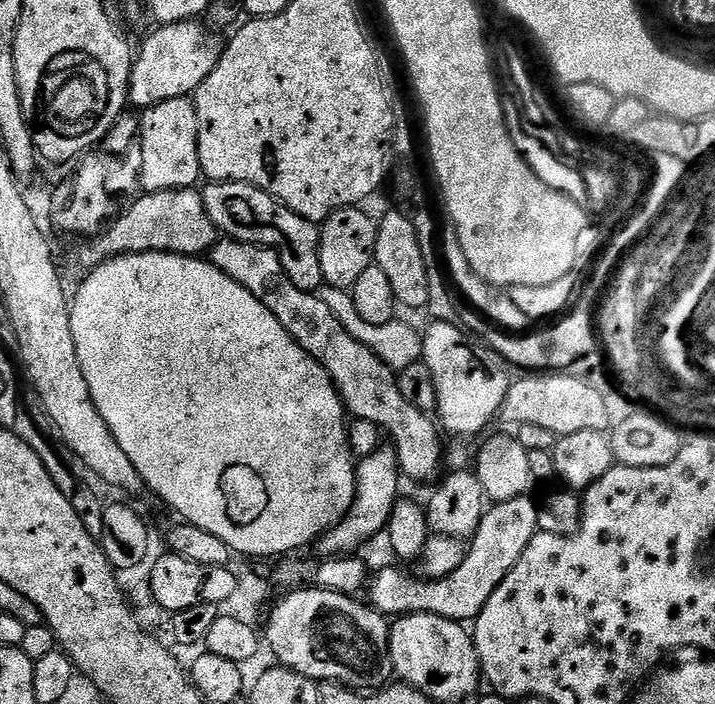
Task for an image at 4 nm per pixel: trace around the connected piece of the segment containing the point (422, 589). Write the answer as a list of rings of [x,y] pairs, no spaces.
[[[531,495],[510,498],[487,509],[464,553],[462,566],[446,578],[431,581],[419,575],[410,576],[400,568],[384,568],[366,584],[366,600],[386,618],[399,618],[414,613],[434,613],[456,623],[469,623],[482,612],[490,594],[514,570],[518,558],[535,538],[540,527],[540,508]]]

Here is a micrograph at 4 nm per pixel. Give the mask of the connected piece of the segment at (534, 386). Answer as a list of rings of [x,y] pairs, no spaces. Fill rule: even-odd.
[[[524,374],[521,380],[513,379],[500,407],[499,419],[511,426],[529,424],[546,426],[556,437],[578,434],[578,430],[605,431],[610,421],[604,396],[588,380],[572,378],[567,374]]]

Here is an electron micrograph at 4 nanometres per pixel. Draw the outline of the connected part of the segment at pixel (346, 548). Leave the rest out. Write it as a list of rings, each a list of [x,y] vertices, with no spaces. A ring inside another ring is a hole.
[[[392,446],[375,448],[370,455],[363,457],[355,465],[356,470],[356,497],[350,510],[335,526],[328,529],[318,541],[320,556],[342,556],[355,553],[356,548],[363,546],[367,540],[372,540],[376,535],[383,533],[388,527],[388,519],[394,510],[397,500],[401,499],[400,480],[402,473],[400,463],[396,461],[396,450]]]

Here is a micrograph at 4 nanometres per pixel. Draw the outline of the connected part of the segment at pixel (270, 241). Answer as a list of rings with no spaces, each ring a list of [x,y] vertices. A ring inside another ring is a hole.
[[[212,182],[207,185],[208,189],[203,189],[204,206],[212,221],[216,223],[217,229],[225,237],[233,240],[241,240],[247,244],[257,244],[266,246],[278,254],[278,258],[284,267],[284,273],[298,286],[298,290],[316,292],[320,285],[324,283],[322,274],[322,262],[320,261],[320,230],[315,224],[311,224],[306,218],[294,214],[285,204],[275,200],[270,194],[266,194],[260,188],[252,184],[237,184],[235,182]]]

